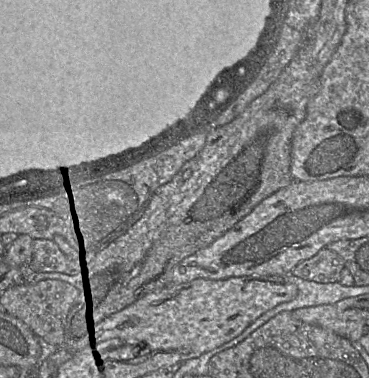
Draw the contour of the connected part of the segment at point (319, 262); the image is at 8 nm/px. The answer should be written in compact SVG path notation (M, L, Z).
M322 248L314 256L297 264L290 272L304 280L318 283L339 282L344 260L334 251Z

